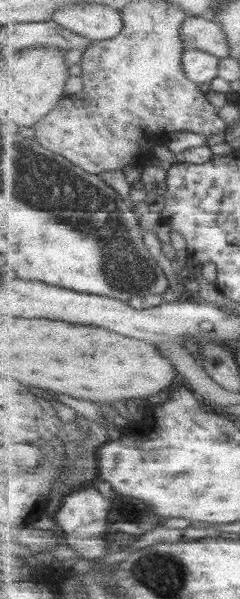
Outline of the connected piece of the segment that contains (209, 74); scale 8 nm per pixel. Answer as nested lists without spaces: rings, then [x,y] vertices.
[[[187,47],[183,55],[183,63],[189,78],[197,80],[201,85],[211,83],[213,79],[219,77],[221,57],[203,51],[201,48]]]

